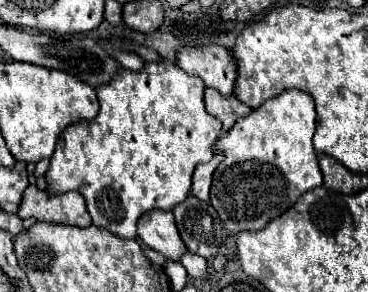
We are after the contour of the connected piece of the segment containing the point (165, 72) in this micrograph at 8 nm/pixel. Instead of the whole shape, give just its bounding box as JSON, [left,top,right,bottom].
[45,62,221,238]

